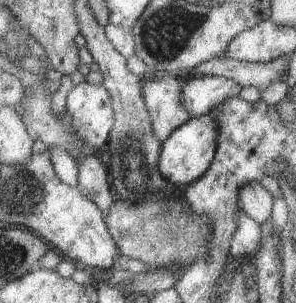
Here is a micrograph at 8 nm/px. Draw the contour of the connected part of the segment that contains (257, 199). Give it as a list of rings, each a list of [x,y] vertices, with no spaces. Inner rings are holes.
[[[252,182],[243,186],[239,203],[250,217],[260,225],[270,222],[275,209],[275,196],[260,182]]]

